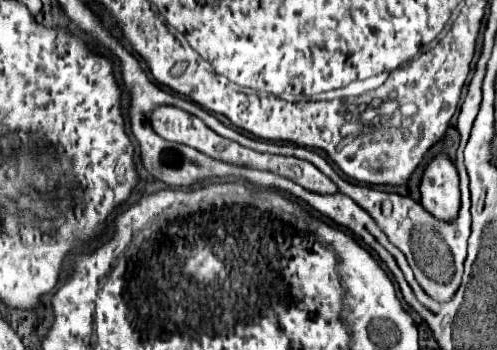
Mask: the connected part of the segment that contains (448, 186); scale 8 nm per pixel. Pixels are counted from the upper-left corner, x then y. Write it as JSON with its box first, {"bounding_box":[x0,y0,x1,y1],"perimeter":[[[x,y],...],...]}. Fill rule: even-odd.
{"bounding_box":[421,154,459,220],"perimeter":[[[435,154],[421,176],[421,204],[439,220],[453,220],[459,210],[459,176],[447,154]]]}

